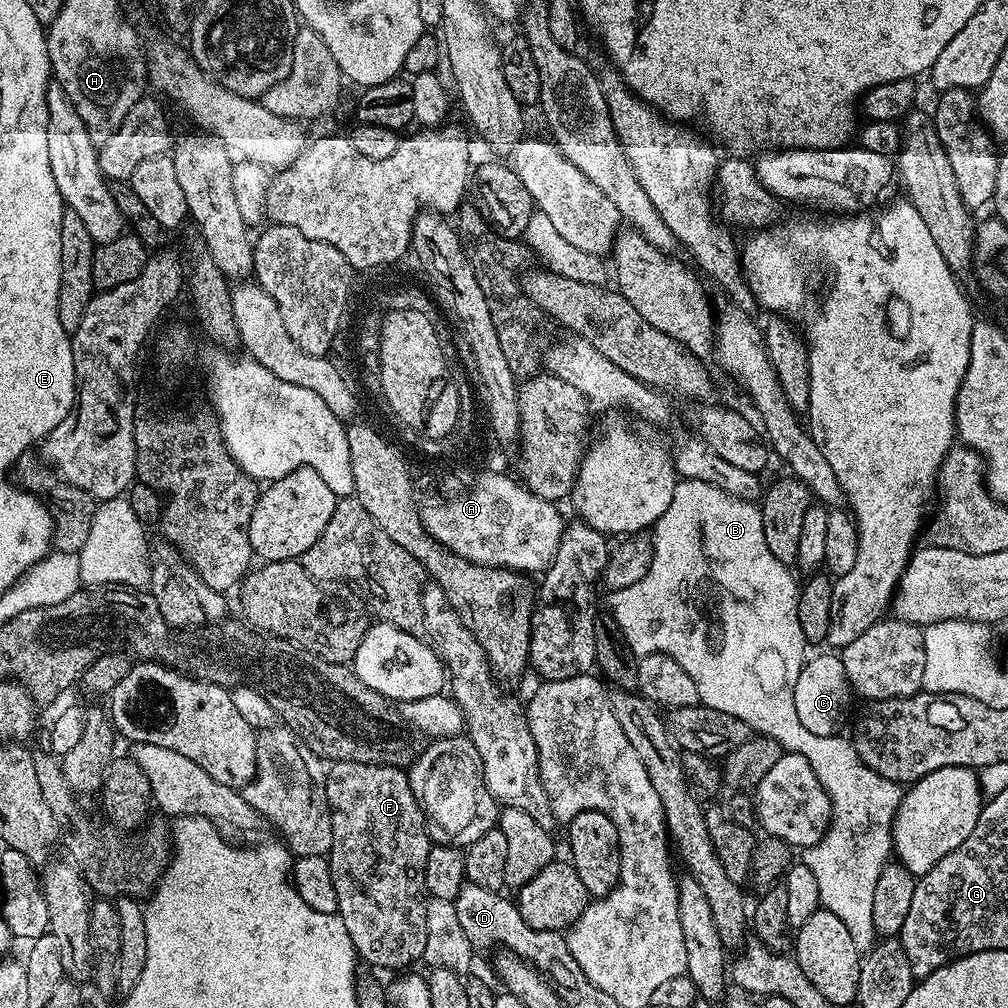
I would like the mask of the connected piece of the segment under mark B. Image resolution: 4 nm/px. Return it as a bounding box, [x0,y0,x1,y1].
[610,479,902,954]

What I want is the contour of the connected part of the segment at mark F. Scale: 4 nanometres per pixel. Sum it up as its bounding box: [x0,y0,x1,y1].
[326,760,430,970]

